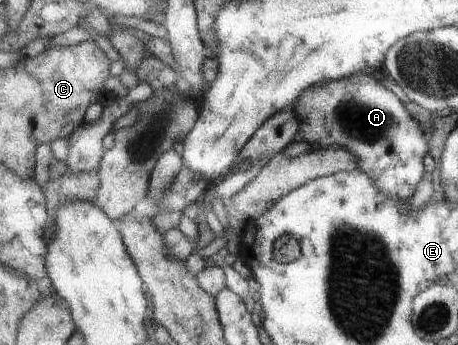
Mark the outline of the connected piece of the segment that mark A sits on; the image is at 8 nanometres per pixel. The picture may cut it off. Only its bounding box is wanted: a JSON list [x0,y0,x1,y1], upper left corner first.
[295,74,431,205]

